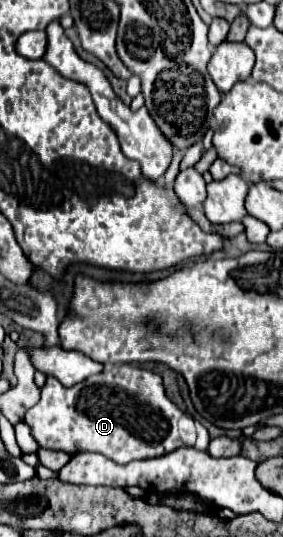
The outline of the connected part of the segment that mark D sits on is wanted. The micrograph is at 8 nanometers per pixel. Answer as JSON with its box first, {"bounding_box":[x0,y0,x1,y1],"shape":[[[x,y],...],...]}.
{"bounding_box":[26,364,186,464],"shape":[[[110,364],[100,374],[88,376],[84,382],[78,382],[70,388],[62,386],[54,376],[48,376],[42,388],[40,402],[26,412],[26,424],[30,426],[32,436],[42,448],[62,450],[70,456],[82,452],[98,452],[118,464],[128,464],[132,460],[164,456],[172,450],[186,446],[178,434],[178,420],[182,416],[184,412],[166,396],[162,378],[158,374],[136,368],[132,364]]]}

